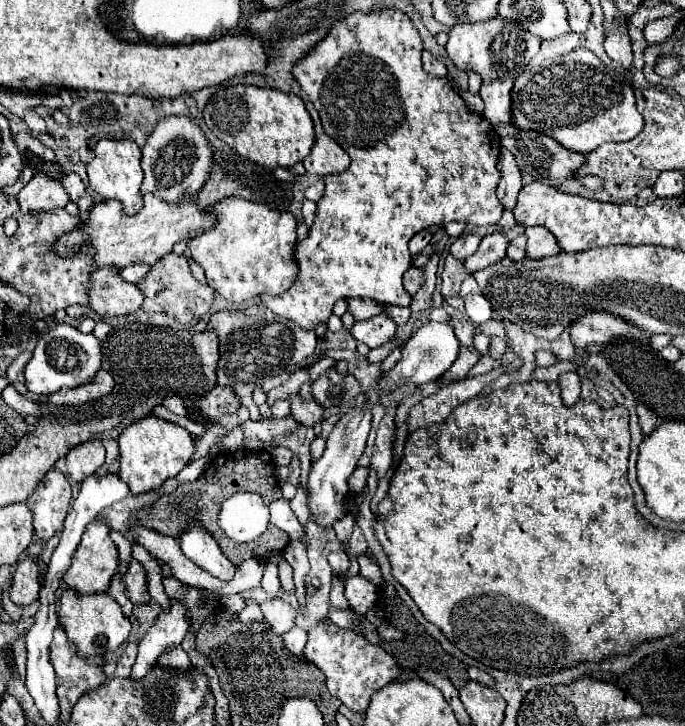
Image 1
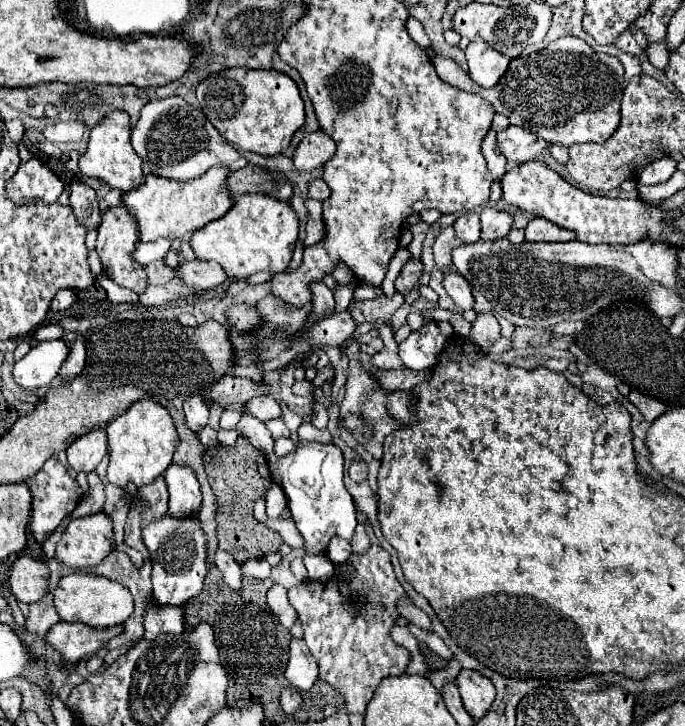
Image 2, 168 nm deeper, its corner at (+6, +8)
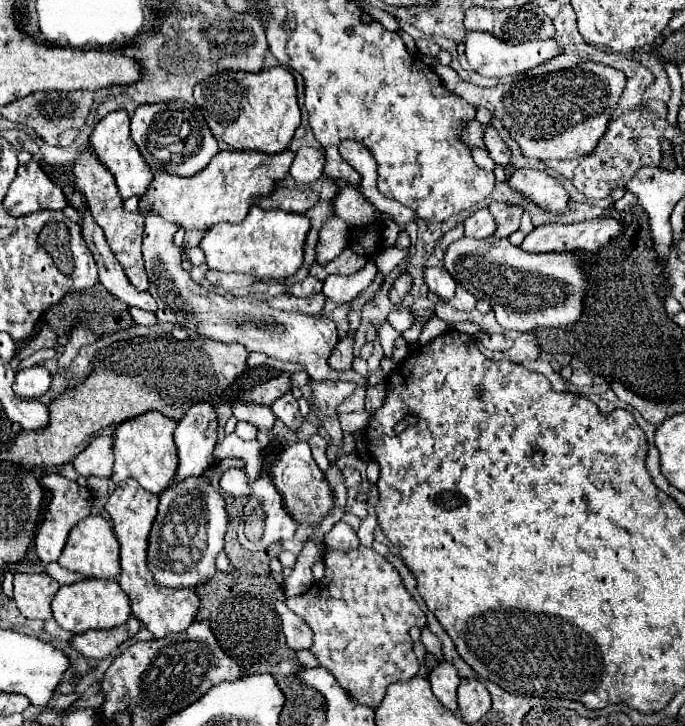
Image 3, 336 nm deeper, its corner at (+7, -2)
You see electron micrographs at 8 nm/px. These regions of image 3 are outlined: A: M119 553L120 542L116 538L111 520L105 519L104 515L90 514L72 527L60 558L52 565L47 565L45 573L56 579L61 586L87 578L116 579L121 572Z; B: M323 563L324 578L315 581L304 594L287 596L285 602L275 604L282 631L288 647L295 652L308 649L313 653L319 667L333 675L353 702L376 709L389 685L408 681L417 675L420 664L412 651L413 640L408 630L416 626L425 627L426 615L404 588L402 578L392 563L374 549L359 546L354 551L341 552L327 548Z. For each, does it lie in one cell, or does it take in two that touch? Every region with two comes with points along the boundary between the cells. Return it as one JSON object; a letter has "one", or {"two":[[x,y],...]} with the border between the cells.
{"A":{"two":[[56,562],[64,568],[80,572],[87,577]]},"B":{"two":[[285,601],[285,604],[310,629],[312,641],[309,649]]}}

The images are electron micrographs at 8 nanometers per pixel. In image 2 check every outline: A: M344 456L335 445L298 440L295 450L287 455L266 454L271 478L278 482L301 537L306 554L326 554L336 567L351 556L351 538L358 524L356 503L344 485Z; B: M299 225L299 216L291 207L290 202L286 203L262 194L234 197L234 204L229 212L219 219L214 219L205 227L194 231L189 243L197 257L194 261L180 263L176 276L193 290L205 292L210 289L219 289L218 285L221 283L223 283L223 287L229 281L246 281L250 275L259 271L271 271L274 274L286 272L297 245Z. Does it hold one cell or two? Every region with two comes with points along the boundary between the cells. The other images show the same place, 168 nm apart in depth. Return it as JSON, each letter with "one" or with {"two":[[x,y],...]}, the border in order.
{"A":{"two":[[350,541],[336,535],[328,542],[325,552]]},"B":{"two":[[196,259],[214,260],[224,270],[230,280]]}}

